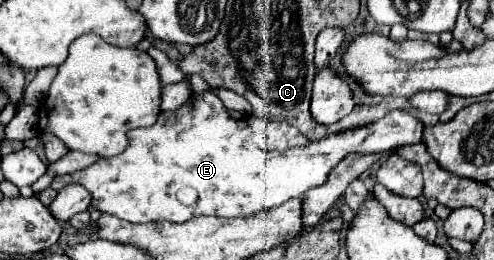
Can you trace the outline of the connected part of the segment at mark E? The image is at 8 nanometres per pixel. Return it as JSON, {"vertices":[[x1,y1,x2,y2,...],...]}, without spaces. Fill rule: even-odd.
{"vertices":[[191,91,191,97,175,111,161,111,155,125,151,127,139,127,139,129,133,129,131,133,127,133,129,137,129,145,123,153,115,155,115,157,107,157,107,159,99,159,97,163,93,163,91,167,83,169,83,171,77,171,77,173,71,173,71,175,59,175,55,177,53,181,53,189,61,189,61,183,63,185,71,185,71,183,77,183,77,185,83,185,85,189,89,189,91,193,91,207,97,209,99,213,111,213,123,221,131,221,131,223,151,223,151,221,175,221,175,223,183,223,183,221,189,221,191,217,197,217,197,215,215,215,215,217,251,217,255,213,261,213,261,211,267,211,267,209,275,209,279,205,283,205,285,201,289,199,295,199,295,197,301,197,305,191,313,189,313,187,319,187,327,181,327,175,331,173,331,169,349,153,359,153,362,155,381,153,381,151,389,151,389,149,395,149,399,145,411,145,411,143,419,143,421,141,421,133,423,133,423,123,413,117,411,113,407,111,391,111,387,113,385,117,381,117,379,121,375,123,369,123,369,125,361,125,361,127,355,127,355,129,345,129,345,131,339,131,339,133,331,133,319,141,309,141,305,147,293,147,293,149,287,149,287,151,263,151,259,149,251,139,251,131,249,131,249,125,245,121,247,117,239,111,233,111,233,109,227,109,223,105,223,101,211,91,203,91,203,93,195,93]]}

